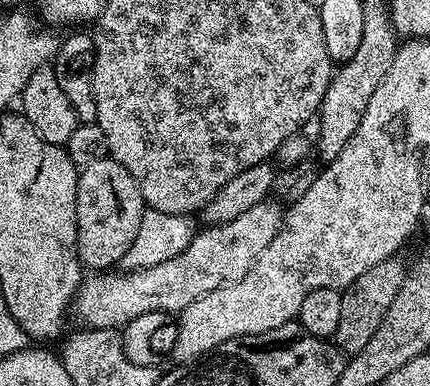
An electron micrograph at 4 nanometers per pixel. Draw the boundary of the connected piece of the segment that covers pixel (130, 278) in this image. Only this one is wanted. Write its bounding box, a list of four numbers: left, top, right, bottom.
[72,199,284,331]

